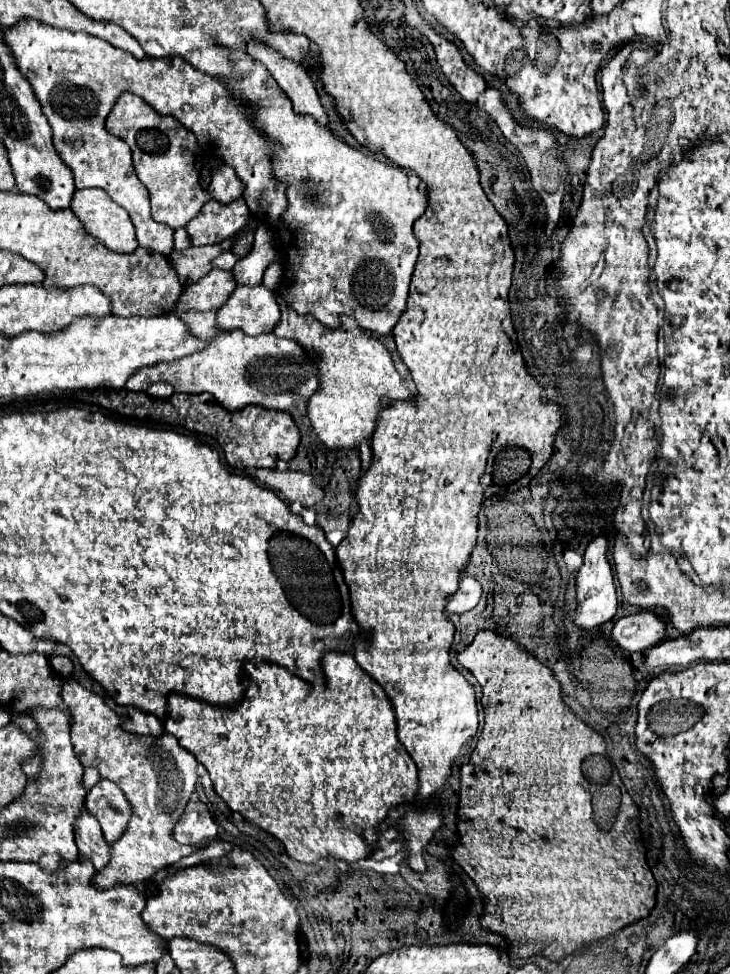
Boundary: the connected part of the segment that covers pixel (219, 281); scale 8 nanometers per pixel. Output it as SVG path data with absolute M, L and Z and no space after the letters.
M211 269L197 283L183 287L181 299L177 301L177 307L173 307L173 313L179 315L191 309L193 311L219 309L231 297L235 287L237 287L237 281L231 271Z

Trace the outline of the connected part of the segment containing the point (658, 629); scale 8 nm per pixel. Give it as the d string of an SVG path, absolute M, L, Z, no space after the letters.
M639 611L621 617L613 627L613 641L625 651L647 651L665 637L665 621L653 611Z

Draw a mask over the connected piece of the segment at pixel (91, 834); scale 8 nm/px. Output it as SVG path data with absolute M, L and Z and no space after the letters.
M83 809L83 813L77 819L75 841L77 841L79 853L87 855L93 861L95 869L103 869L109 863L109 857L111 857L109 843L105 841L99 823L93 819L93 815L87 813L87 809Z

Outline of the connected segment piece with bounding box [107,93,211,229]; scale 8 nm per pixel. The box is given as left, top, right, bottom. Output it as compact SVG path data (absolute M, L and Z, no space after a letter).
M123 93L107 117L107 131L131 147L137 177L151 195L151 215L155 221L179 229L211 199L209 191L203 191L199 185L203 151L193 133L189 133L175 117L159 115L141 97Z

